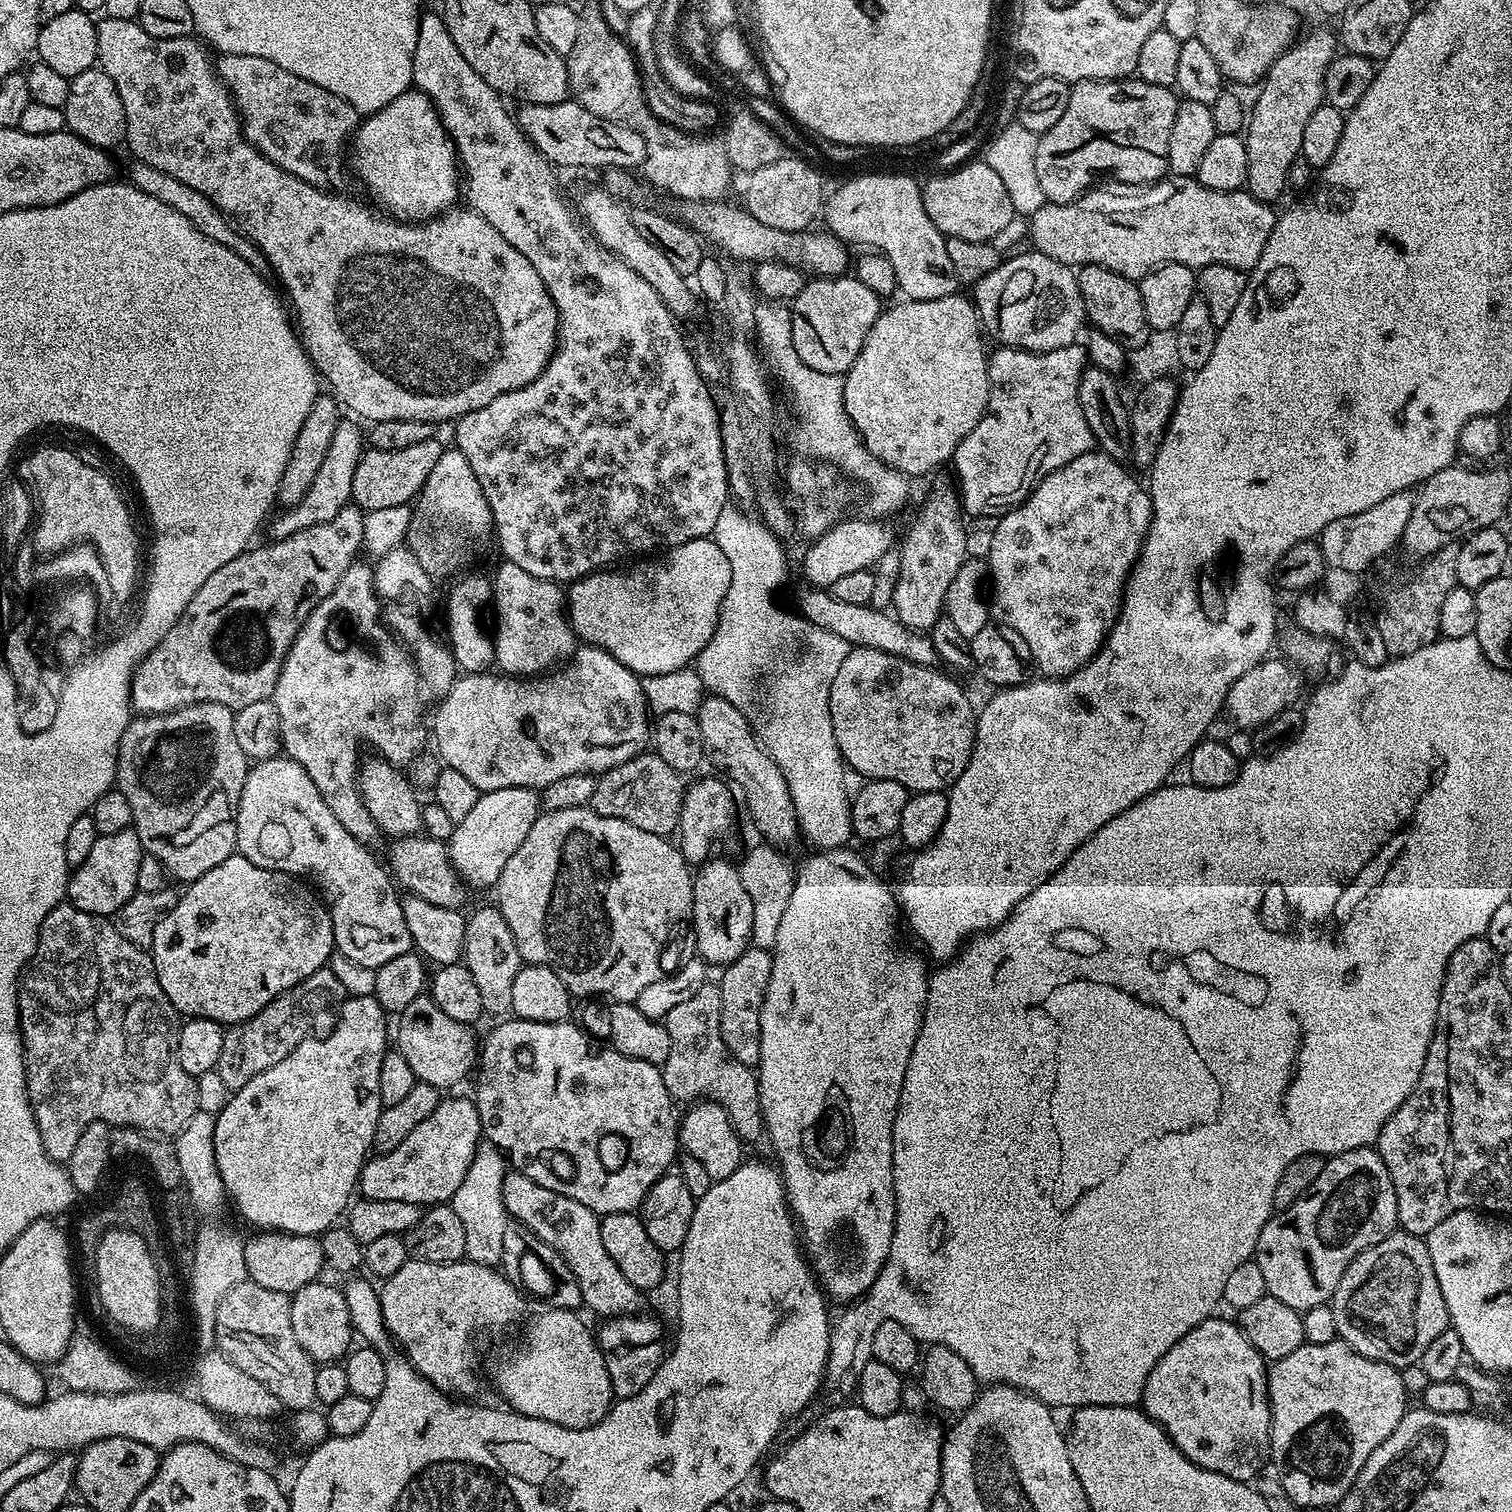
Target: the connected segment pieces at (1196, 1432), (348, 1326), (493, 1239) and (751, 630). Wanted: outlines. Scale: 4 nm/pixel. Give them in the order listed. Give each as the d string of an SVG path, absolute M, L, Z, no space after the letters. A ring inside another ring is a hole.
M1216 1319L1194 1326L1162 1354L1146 1378L1142 1411L1164 1427L1164 1433L1190 1462L1248 1482L1270 1456L1268 1368L1239 1323Z
M324 1283L302 1286L302 1290L298 1290L291 1297L290 1322L294 1326L294 1338L298 1338L298 1346L302 1346L302 1350L317 1365L343 1361L354 1344L350 1310L341 1289Z
M482 1138L466 1177L452 1195L450 1201L452 1209L465 1227L465 1257L473 1264L495 1267L499 1265L498 1262L504 1254L508 1224L510 1225L510 1217L502 1198L502 1182L507 1171L504 1154L492 1142Z
M729 502L722 514L718 514L718 522L714 522L711 539L716 541L722 554L730 558L730 590L726 590L714 634L696 657L694 669L711 695L726 698L726 702L742 709L745 716L754 718L754 731L764 745L765 752L786 778L790 798L794 802L796 823L802 836L813 844L811 847L816 850L843 847L854 836L852 802L850 788L848 792L848 784L844 781L846 765L834 738L828 695L834 674L838 674L850 645L846 638L838 638L838 634L830 634L830 630L814 626L795 611L783 612L776 605L772 592L779 590L788 572L788 560L784 557L784 548L778 540L780 538L765 523L759 524L750 513L743 512L736 502ZM763 676L772 677L760 700L760 679Z

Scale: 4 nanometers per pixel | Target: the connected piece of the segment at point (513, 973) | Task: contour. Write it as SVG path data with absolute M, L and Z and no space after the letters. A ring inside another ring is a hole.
M480 908L473 916L467 917L462 963L468 967L474 977L474 983L478 985L478 995L482 998L485 1013L489 1017L496 1016L495 1018L511 1013L514 978L518 978L522 961L518 946L514 942L514 934L510 934L510 926L506 926L499 908Z

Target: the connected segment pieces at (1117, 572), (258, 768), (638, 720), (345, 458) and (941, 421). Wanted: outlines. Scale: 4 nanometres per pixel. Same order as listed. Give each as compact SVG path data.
M1093 450L1074 458L1074 462L1066 462L1049 476L1043 477L1036 487L1020 501L1019 504L1007 509L999 517L997 530L994 533L994 542L990 545L990 552L986 557L986 568L990 573L990 612L999 623L1010 626L1017 634L1022 634L1026 646L1030 646L1033 665L1040 668L1045 677L1063 678L1074 674L1086 662L1095 658L1096 653L1104 645L1104 638L1116 625L1120 615L1120 606L1124 603L1124 590L1128 583L1128 576L1140 551L1144 540L1148 536L1148 528L1152 525L1152 498L1147 487L1144 488L1124 469L1125 465L1105 452Z
M279 756L274 759L264 761L257 761L247 774L246 782L243 783L242 794L236 805L236 818L234 821L234 839L236 842L237 851L239 855L247 858L256 866L262 869L274 869L275 872L287 872L289 875L294 875L298 878L305 878L309 881L314 880L313 885L322 893L322 898L328 911L331 914L332 929L334 930L335 949L350 962L362 967L375 970L390 962L391 958L397 957L400 954L413 951L414 945L412 942L412 935L410 934L409 927L406 926L406 918L404 906L401 896L397 892L398 888L389 874L389 871L376 860L375 856L366 848L361 841L354 838L352 834L339 822L337 816L327 806L325 799L322 798L321 791L314 785L314 780L310 778L304 767L300 763L294 762L287 756Z
M580 646L577 647L576 651L572 653L570 659L561 667L559 670L553 671L551 674L540 674L535 678L517 678L515 676L509 676L507 674L464 674L457 678L452 683L452 689L446 693L443 693L442 699L444 700L440 704L440 709L436 712L436 748L440 751L440 756L444 759L443 763L449 768L460 771L466 778L470 778L470 782L474 782L474 786L478 786L481 793L493 792L494 790L502 790L503 788L531 788L533 790L543 790L548 784L558 782L558 778L562 778L566 774L599 774L610 770L614 766L618 766L622 762L626 762L630 758L639 756L641 752L645 751L650 744L650 709L647 701L644 698L643 686L641 684L641 677L637 676L636 673L630 671L626 666L622 666L622 662L618 662L612 655L606 650L595 646Z
M341 419L334 430L334 438L330 438L330 446L326 450L326 456L322 458L322 466L318 466L318 474L314 482L310 482L310 490L298 501L297 504L285 507L284 513L273 519L273 541L284 540L287 536L293 536L298 530L306 530L306 526L318 526L318 522L330 522L338 510L349 507L352 498L352 483L354 482L354 470L358 470L360 457L366 451L366 436L361 425L355 419Z
M955 294L939 298L938 301L905 299L903 303L896 304L893 308L885 307L881 311L879 318L874 322L874 326L866 338L866 342L862 346L862 350L858 354L858 358L854 362L854 366L844 376L845 408L850 422L856 428L857 434L864 440L870 454L876 455L882 462L896 468L907 477L915 478L915 476L924 476L927 472L934 471L939 464L944 464L947 460L949 463L955 457L956 448L962 442L962 438L966 438L966 434L970 434L970 430L974 430L974 426L978 426L978 422L987 412L989 353L984 352L984 344L980 341L982 325L978 319L975 303L969 297L967 300L962 294Z

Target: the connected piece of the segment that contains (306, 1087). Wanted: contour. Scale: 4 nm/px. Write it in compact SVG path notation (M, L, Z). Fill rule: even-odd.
M349 995L338 1009L338 1015L327 1033L325 1040L309 1038L298 1045L289 1056L282 1058L278 1066L270 1066L270 1070L262 1070L242 1090L231 1093L228 1104L222 1111L215 1115L216 1125L214 1126L214 1154L218 1162L220 1177L224 1183L224 1191L236 1203L236 1208L260 1230L275 1230L277 1232L293 1232L299 1236L316 1236L322 1234L328 1228L337 1223L336 1220L345 1215L354 1193L357 1191L360 1182L360 1171L364 1169L370 1153L373 1151L372 1139L374 1130L378 1126L378 1118L382 1111L380 1095L378 1094L378 1074L382 1074L382 1058L390 1048L390 1030L388 1034L388 1020L385 1010L375 995L352 996Z

